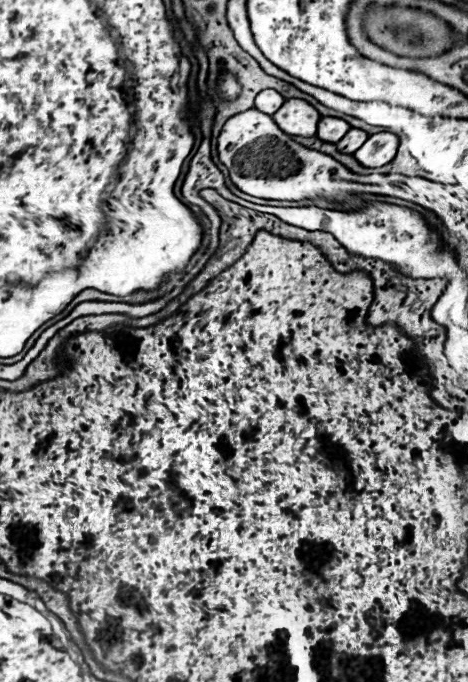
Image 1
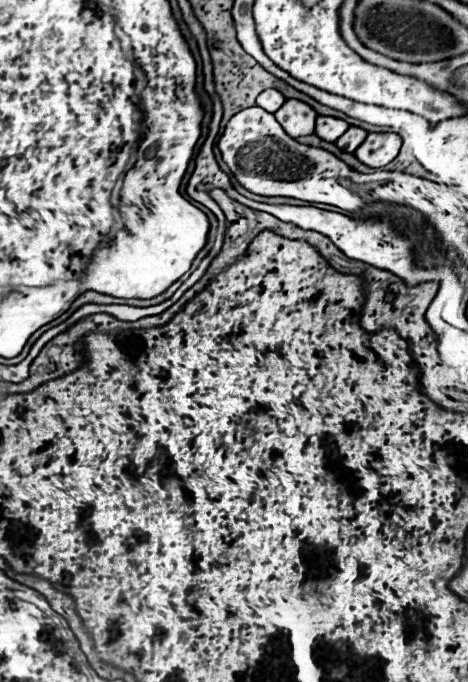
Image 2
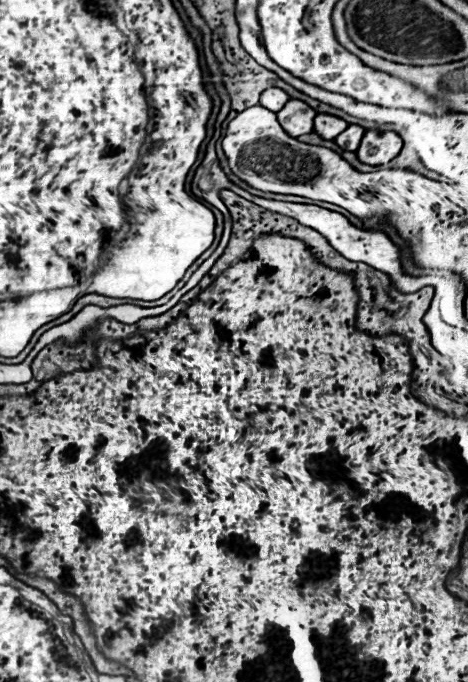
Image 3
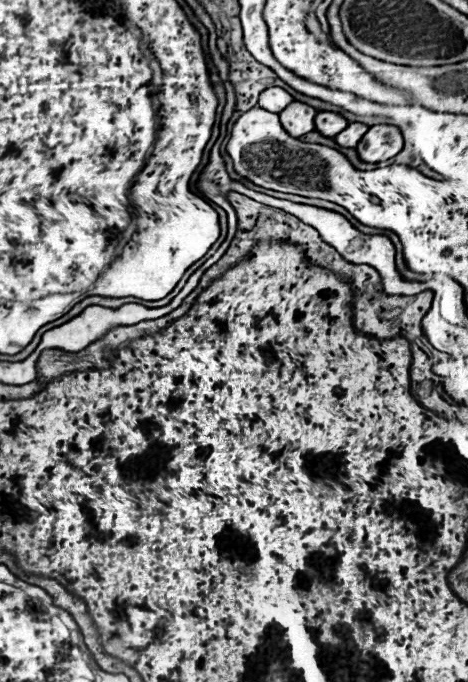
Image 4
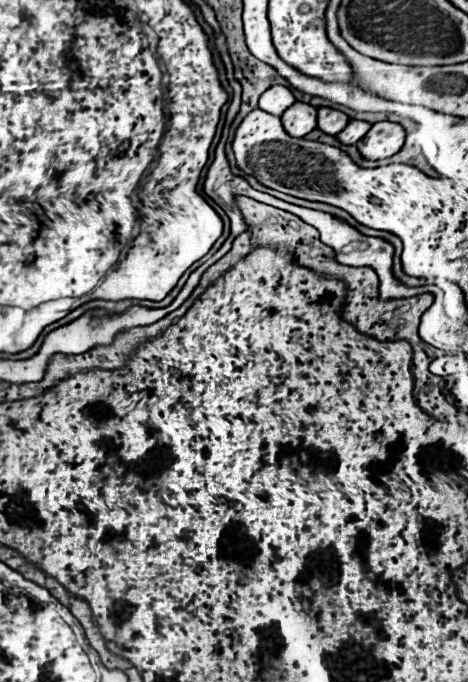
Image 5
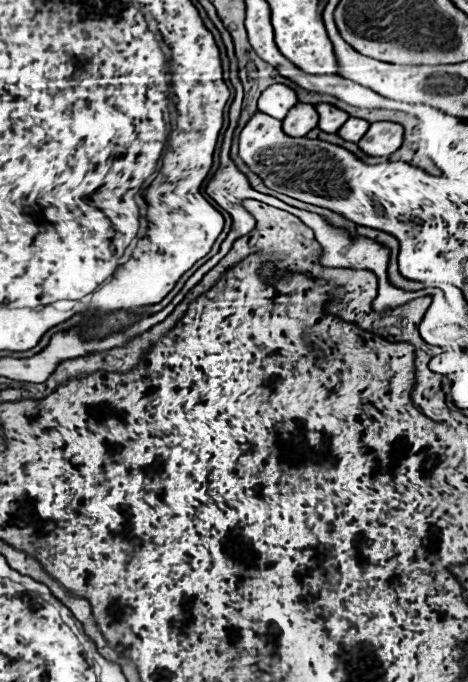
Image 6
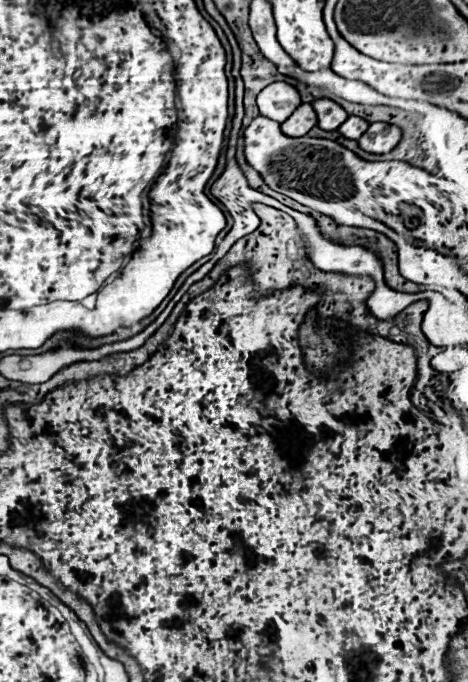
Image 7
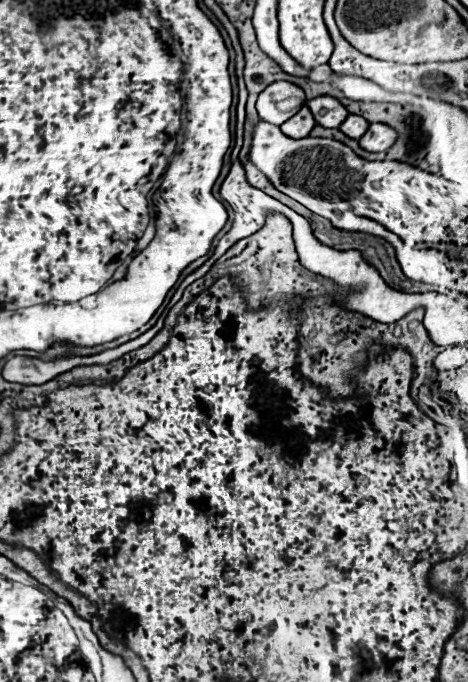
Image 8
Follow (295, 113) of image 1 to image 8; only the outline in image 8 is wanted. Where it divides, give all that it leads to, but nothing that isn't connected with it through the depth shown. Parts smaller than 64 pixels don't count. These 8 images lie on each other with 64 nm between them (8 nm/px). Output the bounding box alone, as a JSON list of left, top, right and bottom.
[280,106,316,140]

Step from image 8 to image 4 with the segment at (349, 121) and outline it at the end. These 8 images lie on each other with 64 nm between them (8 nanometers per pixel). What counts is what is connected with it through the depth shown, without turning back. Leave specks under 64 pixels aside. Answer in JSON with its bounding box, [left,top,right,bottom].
[334,122,370,148]

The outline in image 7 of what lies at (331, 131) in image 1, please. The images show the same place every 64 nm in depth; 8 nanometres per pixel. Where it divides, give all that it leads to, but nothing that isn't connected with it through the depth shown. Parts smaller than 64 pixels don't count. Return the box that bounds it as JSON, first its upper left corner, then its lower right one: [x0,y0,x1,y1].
[312,98,348,132]

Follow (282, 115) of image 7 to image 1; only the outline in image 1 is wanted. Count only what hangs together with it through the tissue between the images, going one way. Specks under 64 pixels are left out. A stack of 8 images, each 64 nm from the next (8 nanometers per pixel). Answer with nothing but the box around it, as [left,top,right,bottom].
[256,90,284,114]

